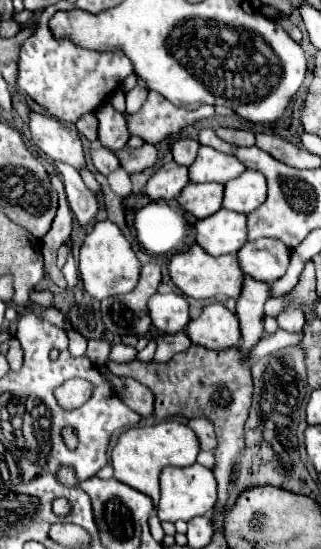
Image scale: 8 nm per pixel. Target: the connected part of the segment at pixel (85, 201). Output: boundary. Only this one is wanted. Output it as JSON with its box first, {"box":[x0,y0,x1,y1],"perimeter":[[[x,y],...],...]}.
{"box":[54,162,98,230],"perimeter":[[[54,162],[54,166],[62,174],[64,188],[66,188],[66,196],[68,196],[68,204],[70,204],[70,210],[74,212],[74,218],[76,218],[76,226],[84,230],[88,226],[88,222],[98,212],[98,200],[84,186],[84,182],[82,182],[80,174],[76,172],[76,168],[72,168],[66,162]]]}

